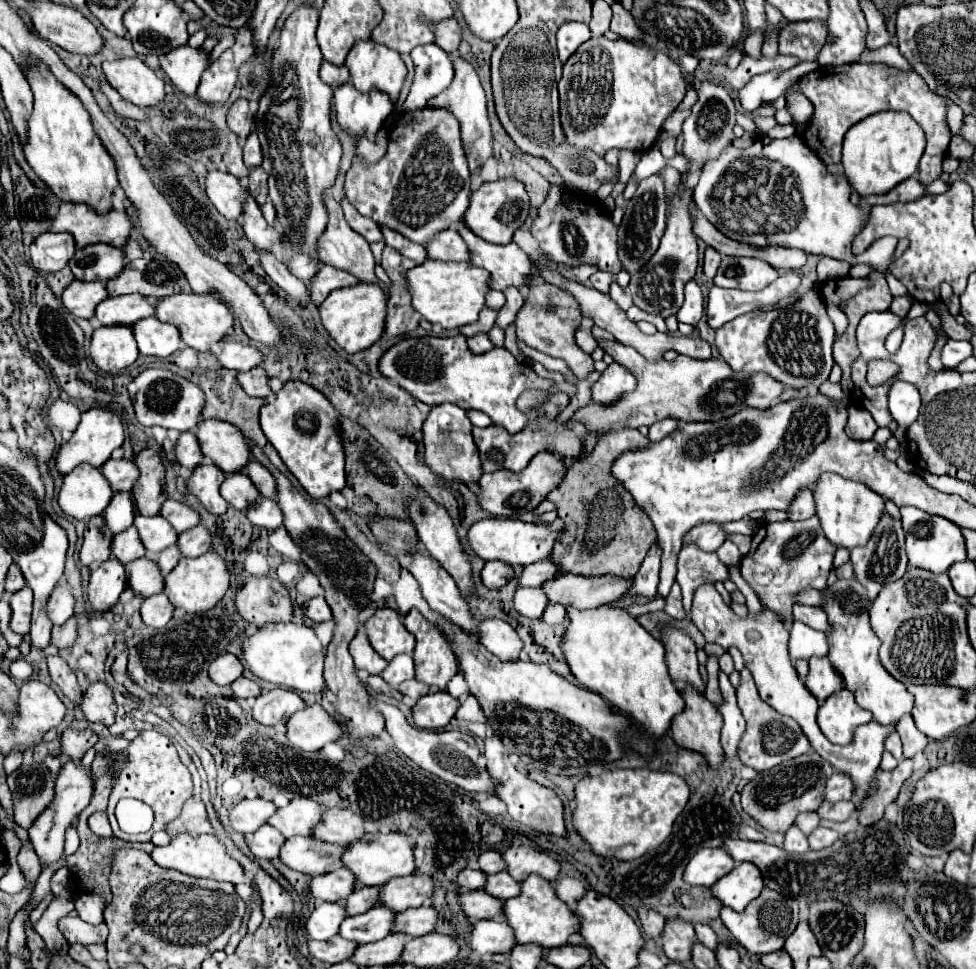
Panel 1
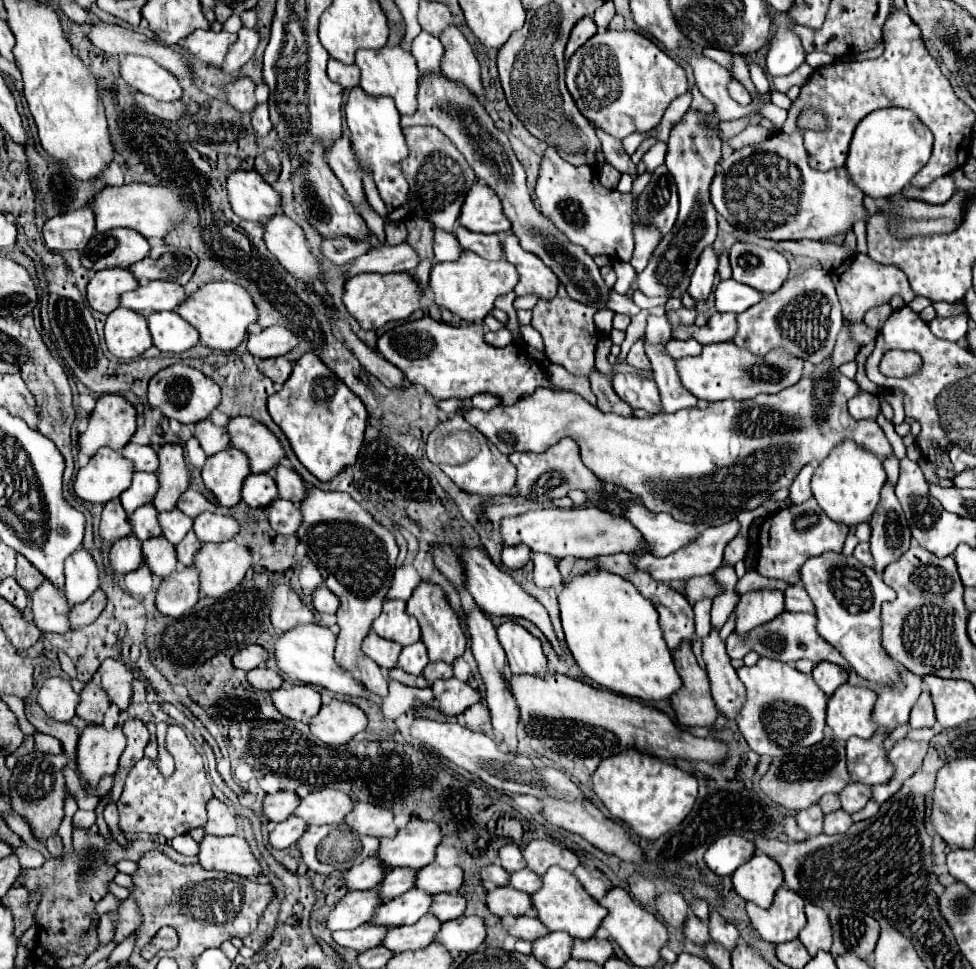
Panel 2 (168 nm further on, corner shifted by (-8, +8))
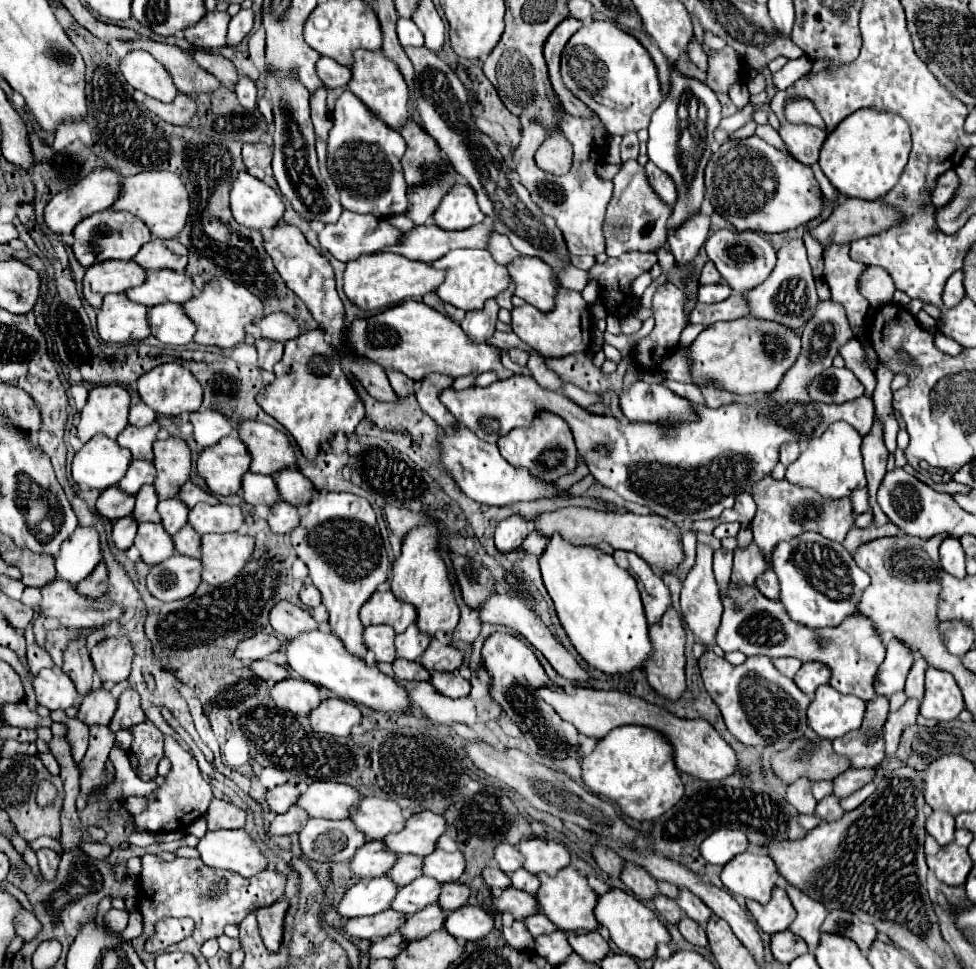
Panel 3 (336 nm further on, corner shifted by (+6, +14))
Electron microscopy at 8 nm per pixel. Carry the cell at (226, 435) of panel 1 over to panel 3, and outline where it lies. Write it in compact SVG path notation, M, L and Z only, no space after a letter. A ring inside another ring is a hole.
M242 420L238 422L238 434L252 456L250 472L276 476L282 468L296 466L294 446L284 432L264 422Z

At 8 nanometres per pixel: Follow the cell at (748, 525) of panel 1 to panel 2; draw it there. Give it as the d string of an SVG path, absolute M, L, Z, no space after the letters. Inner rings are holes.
M730 520L722 526L712 526L706 528L700 538L696 542L692 542L690 546L666 556L666 558L656 558L652 554L644 554L640 558L632 558L632 562L636 562L636 566L640 566L640 570L648 570L648 574L652 574L652 578L656 578L658 582L672 582L672 580L688 580L692 576L702 576L702 574L712 574L716 572L716 568L720 568L722 564L722 552L728 546L728 542L738 534L740 524L738 520Z

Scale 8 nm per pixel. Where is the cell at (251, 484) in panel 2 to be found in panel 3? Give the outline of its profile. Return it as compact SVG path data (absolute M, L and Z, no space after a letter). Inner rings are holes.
M248 472L242 478L242 496L252 506L258 506L258 504L274 506L280 500L274 478L262 476L262 474L252 474L252 472Z

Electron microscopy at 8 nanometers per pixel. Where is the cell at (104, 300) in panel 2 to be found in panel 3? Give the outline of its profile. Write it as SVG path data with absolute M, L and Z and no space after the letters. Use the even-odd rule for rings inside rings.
M106 260L94 264L86 270L84 276L84 298L94 306L102 306L102 298L110 292L126 292L146 280L146 270L136 262Z

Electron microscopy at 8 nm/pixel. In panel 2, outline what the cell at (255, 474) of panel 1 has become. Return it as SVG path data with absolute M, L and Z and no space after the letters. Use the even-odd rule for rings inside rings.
M278 464L274 468L274 482L278 486L280 498L286 498L290 502L300 502L304 498L304 494L306 494L302 478L290 466L286 468L284 464Z

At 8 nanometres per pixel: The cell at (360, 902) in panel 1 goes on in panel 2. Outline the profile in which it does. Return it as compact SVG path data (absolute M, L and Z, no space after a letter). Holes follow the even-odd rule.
M392 868L390 872L386 872L384 880L374 888L374 892L382 902L386 902L410 890L414 886L414 880L416 880L416 870Z

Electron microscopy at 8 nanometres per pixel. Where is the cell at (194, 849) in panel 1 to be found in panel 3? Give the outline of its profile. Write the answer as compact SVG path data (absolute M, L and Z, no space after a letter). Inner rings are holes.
M246 830L206 832L196 848L208 866L232 870L246 878L256 876L268 866L266 856Z

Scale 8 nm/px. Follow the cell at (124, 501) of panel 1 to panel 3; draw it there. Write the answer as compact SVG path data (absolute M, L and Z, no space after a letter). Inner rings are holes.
M132 460L126 476L120 480L120 488L128 494L136 494L140 486L152 484L156 476L156 468L152 460Z

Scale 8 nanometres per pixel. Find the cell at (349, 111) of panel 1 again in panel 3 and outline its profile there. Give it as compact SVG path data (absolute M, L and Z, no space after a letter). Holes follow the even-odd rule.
M348 90L336 100L332 120L334 126L328 134L326 166L330 178L338 188L340 204L350 212L374 214L378 218L404 214L408 208L408 200L400 160L402 152L406 152L406 142L400 132L386 128L386 124L374 118L364 108L364 104Z

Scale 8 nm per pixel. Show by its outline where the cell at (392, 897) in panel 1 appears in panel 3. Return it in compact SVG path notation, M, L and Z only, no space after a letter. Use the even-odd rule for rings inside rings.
M438 848L424 858L424 874L436 878L442 884L460 880L464 868L466 868L466 860L460 850L444 852Z

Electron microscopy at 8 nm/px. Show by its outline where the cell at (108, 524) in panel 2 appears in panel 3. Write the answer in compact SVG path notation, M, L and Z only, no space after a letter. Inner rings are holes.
M114 484L102 492L102 496L96 502L96 510L110 520L130 516L134 510L134 496L126 496L126 492L122 492L118 484Z

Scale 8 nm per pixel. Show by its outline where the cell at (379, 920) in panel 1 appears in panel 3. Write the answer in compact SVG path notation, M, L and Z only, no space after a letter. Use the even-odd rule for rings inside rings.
M420 876L412 884L400 888L400 892L392 902L392 908L404 914L414 914L426 908L428 904L436 904L440 892L442 892L442 884L438 884L438 880Z

